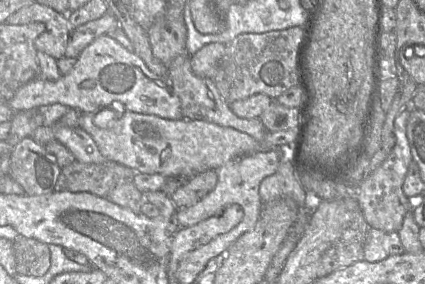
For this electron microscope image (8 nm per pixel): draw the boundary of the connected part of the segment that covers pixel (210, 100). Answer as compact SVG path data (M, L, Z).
M188 53L177 56L169 63L167 77L172 89L180 99L183 118L230 127L246 133L258 141L263 141L265 136L270 133L259 118L245 119L236 116L230 109L229 104L222 98L214 80L194 74Z

